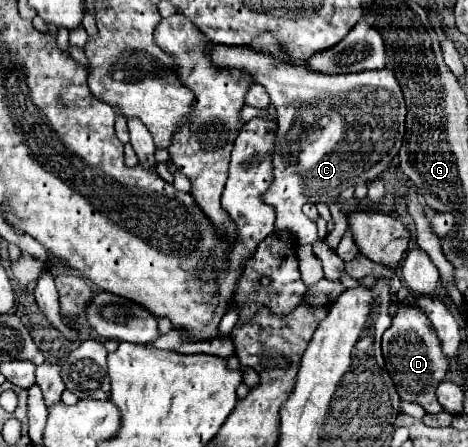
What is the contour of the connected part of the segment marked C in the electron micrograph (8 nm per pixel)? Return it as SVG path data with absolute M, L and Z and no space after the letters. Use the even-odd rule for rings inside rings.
M206 43L206 53L214 63L218 63L218 67L238 67L238 71L246 71L246 75L266 87L278 113L278 135L274 147L274 181L262 199L276 209L276 229L288 229L298 245L314 245L314 253L324 265L324 277L338 281L344 275L344 261L328 249L326 243L318 243L317 225L304 216L302 205L310 199L336 199L340 191L366 183L392 165L406 131L406 101L394 71L378 69L350 75L322 75L308 71L304 65L282 63L278 59L270 59L270 55L262 55L262 51L250 51L248 45ZM352 91L358 91L358 103L348 103L348 109L336 103L326 103L328 97L346 99Z

